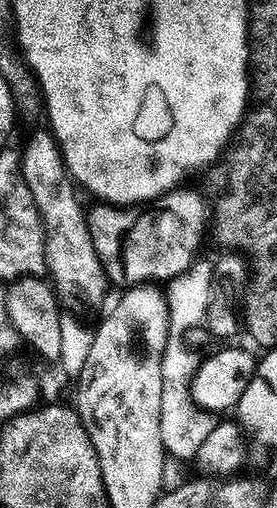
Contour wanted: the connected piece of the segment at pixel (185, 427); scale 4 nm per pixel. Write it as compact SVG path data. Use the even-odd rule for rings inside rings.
M192 347L185 352L165 352L163 358L163 406L159 410L159 430L166 453L177 456L184 462L196 457L199 446L203 446L207 434L211 434L211 430L219 422L208 407L202 406L195 399L194 377L202 361L202 357L197 357Z

